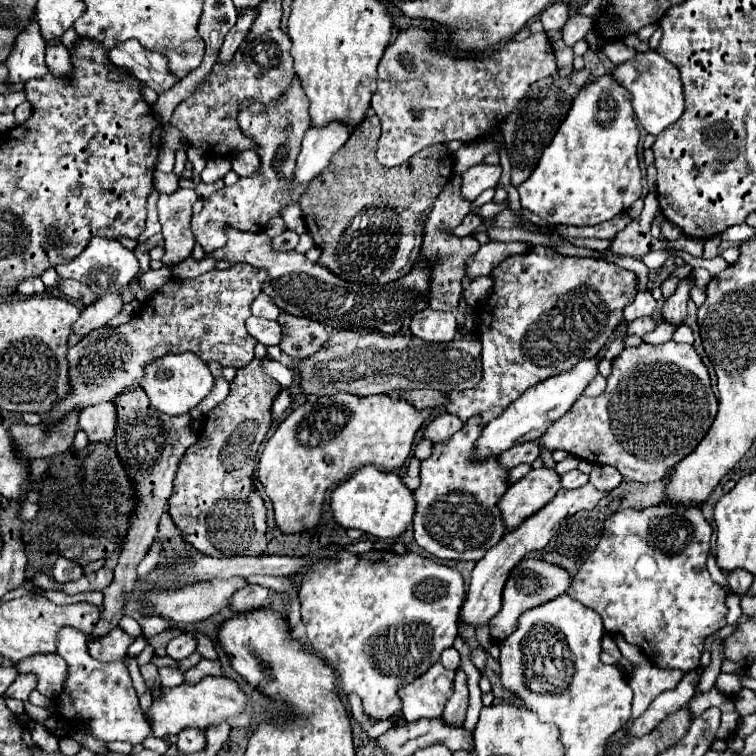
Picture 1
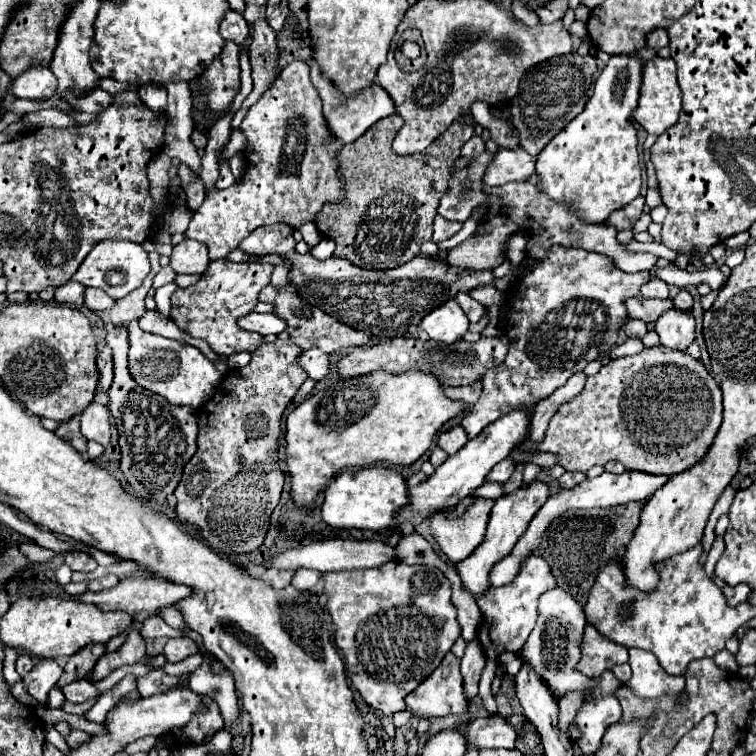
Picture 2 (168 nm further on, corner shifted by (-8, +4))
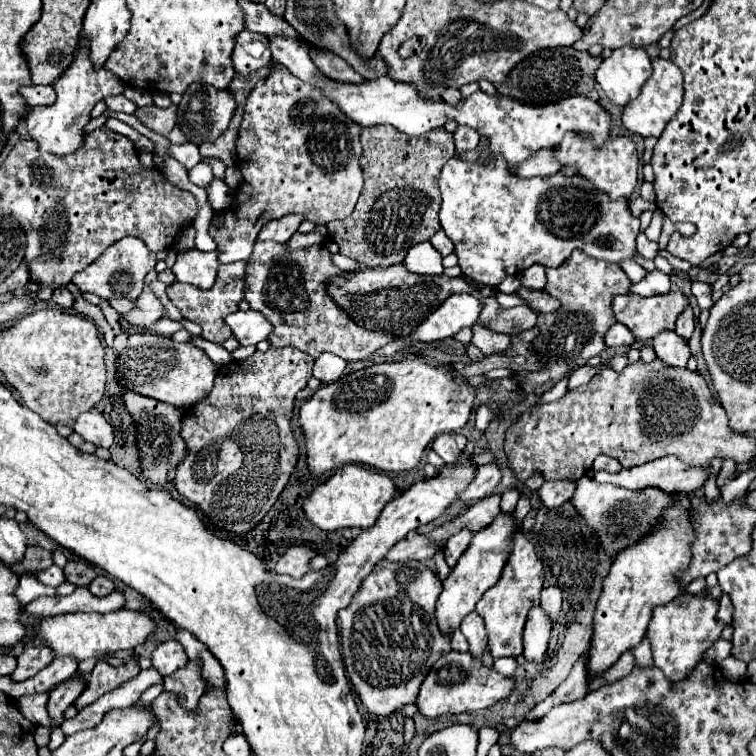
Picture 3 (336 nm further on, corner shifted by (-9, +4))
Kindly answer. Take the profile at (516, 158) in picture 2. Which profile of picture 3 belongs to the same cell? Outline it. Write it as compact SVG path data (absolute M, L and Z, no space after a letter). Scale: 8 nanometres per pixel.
M545 148L535 152L535 156L531 156L531 160L525 160L519 166L519 172L513 172L519 178L533 178L533 176L551 176L557 174L563 168L563 164L559 160L555 160L553 156L553 148Z

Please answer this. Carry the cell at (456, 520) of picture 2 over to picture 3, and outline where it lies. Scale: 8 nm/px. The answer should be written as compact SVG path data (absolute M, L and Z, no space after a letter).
M461 530L455 536L451 536L451 540L449 540L447 548L445 548L445 560L447 560L449 568L455 568L459 556L467 550L467 546L471 542L471 536L473 536L471 530Z

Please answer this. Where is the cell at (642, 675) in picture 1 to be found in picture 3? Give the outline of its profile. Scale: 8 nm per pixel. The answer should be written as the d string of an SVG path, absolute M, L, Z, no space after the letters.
M643 638L639 646L633 648L633 656L637 660L637 666L651 666L653 664L653 658L651 658L651 648L649 648L649 640Z

